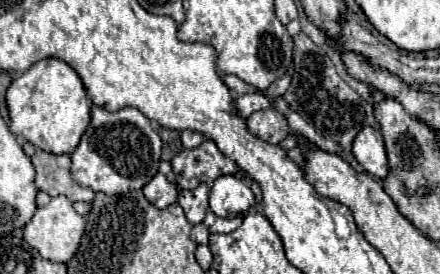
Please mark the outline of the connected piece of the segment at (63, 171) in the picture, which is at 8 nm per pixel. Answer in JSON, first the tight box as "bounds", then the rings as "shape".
{"bounds":[32,149,94,203],"shape":[[[36,149],[32,163],[36,169],[36,187],[40,191],[46,191],[50,197],[64,195],[70,201],[92,203],[94,191],[74,183],[70,175],[70,155],[54,155]]]}

